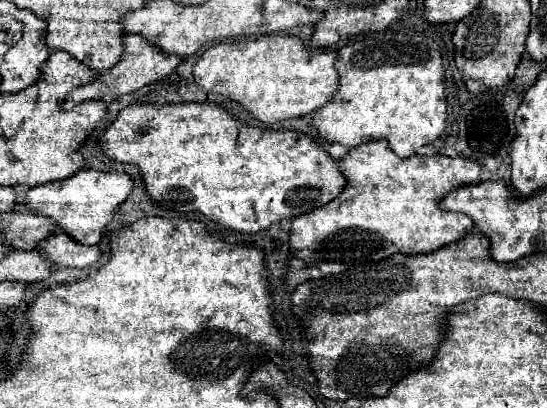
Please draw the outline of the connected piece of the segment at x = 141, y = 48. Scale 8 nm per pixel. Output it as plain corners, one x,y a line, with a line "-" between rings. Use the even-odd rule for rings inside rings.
125,35
123,37
123,55
121,61
113,67
107,69
103,73
97,73
95,81
83,85
81,89
75,89
67,95
67,99
63,99
63,109
71,109
75,105
79,105
81,101
87,99
103,99
103,97
119,97
131,91
137,91
149,83
155,83
163,77
167,77
183,59
177,55
165,55
163,51
159,51
157,47
153,47
151,43
147,43
147,39
143,39
141,35

